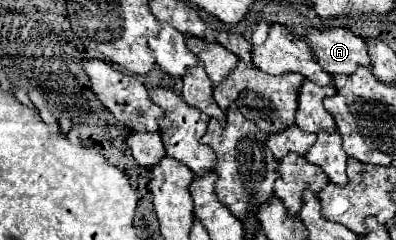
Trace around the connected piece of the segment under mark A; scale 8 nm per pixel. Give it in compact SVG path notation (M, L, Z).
M347 28L307 30L309 46L315 50L319 64L335 76L351 76L359 66L371 68L371 58L363 38Z

